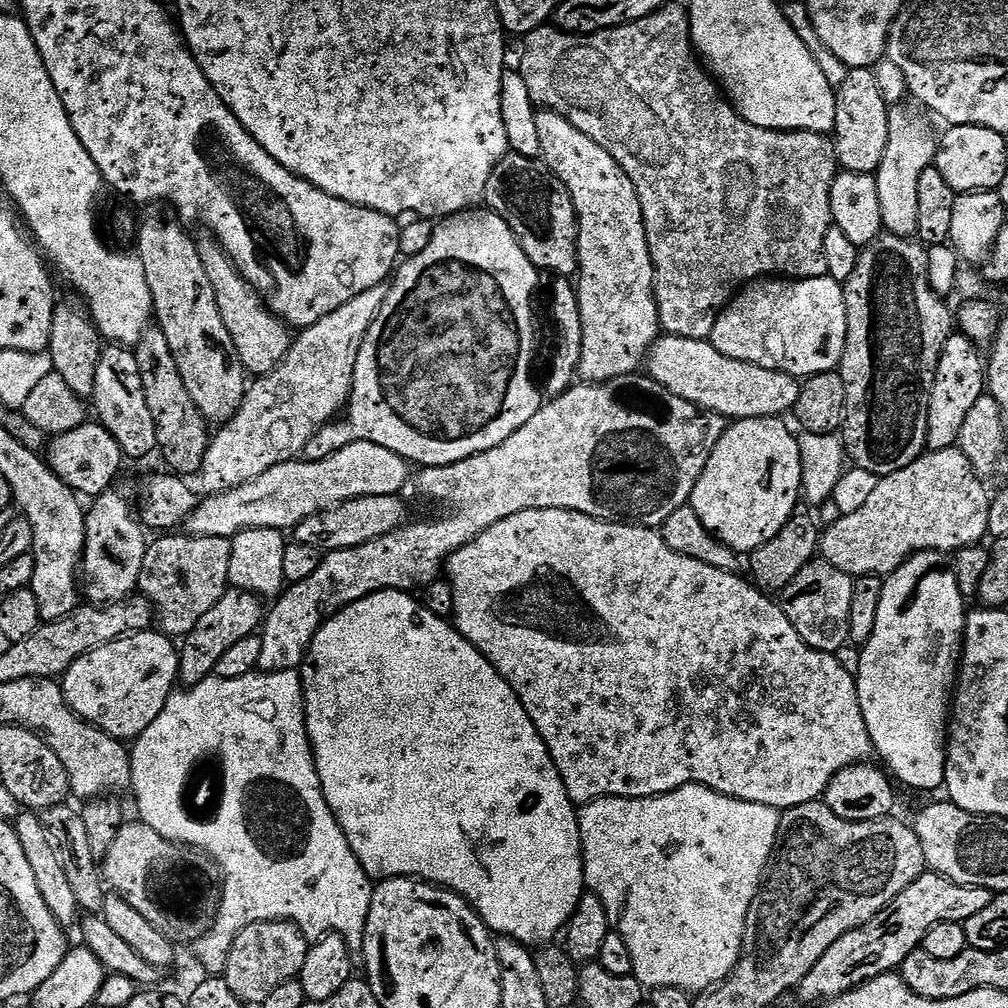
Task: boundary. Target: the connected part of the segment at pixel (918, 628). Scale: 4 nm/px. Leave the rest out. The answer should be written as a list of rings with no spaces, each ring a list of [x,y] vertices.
[[[916,552],[884,580],[878,622],[874,622],[874,634],[860,653],[856,689],[875,755],[885,760],[887,771],[897,781],[900,779],[906,787],[917,788],[920,792],[944,788],[950,709],[964,647],[964,604],[966,598],[958,590],[953,561],[939,552]]]

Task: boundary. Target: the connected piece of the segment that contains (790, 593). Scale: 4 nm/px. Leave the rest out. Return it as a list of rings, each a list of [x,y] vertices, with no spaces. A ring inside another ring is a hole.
[[[817,558],[811,560],[779,593],[780,609],[790,618],[790,626],[798,630],[798,634],[814,650],[836,653],[839,648],[849,643],[848,623],[850,622],[850,601],[854,599],[854,580],[842,570],[830,566],[827,560]]]

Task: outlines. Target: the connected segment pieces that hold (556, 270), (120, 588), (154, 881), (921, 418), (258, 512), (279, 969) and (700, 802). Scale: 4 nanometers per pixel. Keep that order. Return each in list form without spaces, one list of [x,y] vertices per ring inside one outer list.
[[[512,152],[490,176],[484,195],[487,207],[499,214],[514,230],[522,250],[541,273],[553,272],[556,278],[572,278],[577,275],[580,262],[578,234],[580,223],[576,207],[570,198],[570,190],[539,159],[531,160]]]
[[[116,490],[103,492],[91,504],[84,518],[86,542],[82,557],[82,592],[87,599],[88,596],[92,599],[89,601],[93,605],[116,604],[137,591],[149,541],[144,540],[146,529],[133,505],[131,508]]]
[[[126,822],[120,827],[114,846],[110,846],[102,861],[103,879],[107,887],[130,902],[158,934],[166,934],[177,946],[195,945],[216,921],[222,891],[219,867],[207,852],[167,840],[146,823],[135,823]]]
[[[885,235],[861,251],[858,266],[848,283],[844,285],[844,301],[846,302],[846,318],[848,333],[846,334],[846,350],[839,366],[839,371],[846,382],[846,414],[842,429],[842,443],[847,459],[862,470],[870,470],[875,476],[889,476],[898,470],[906,470],[922,455],[925,455],[928,439],[926,438],[926,418],[930,406],[930,390],[934,390],[934,378],[938,370],[938,358],[942,354],[942,346],[954,332],[954,312],[947,308],[945,297],[939,296],[930,286],[928,277],[928,253],[925,245],[912,238]]]
[[[356,440],[345,448],[327,453],[321,460],[297,458],[266,470],[254,482],[230,489],[217,496],[201,499],[186,522],[186,528],[193,536],[237,536],[247,528],[295,529],[306,518],[327,508],[336,508],[347,500],[363,496],[394,496],[403,493],[408,480],[409,461],[394,450],[378,446],[374,442]]]
[[[263,920],[251,924],[238,934],[238,938],[234,938],[222,979],[228,983],[230,990],[234,990],[241,1005],[263,1006],[266,998],[270,998],[270,994],[274,994],[275,988],[282,986],[282,982],[290,982],[299,977],[309,947],[309,937],[305,936],[298,925],[288,920]]]
[[[687,784],[673,792],[661,796],[646,798],[622,798],[607,796],[583,805],[578,812],[580,818],[580,841],[584,855],[584,883],[587,891],[602,898],[602,906],[606,906],[606,914],[610,918],[614,932],[625,940],[633,958],[631,975],[636,977],[645,989],[677,988],[689,994],[703,994],[716,987],[736,969],[740,961],[740,951],[744,945],[746,918],[750,906],[759,892],[766,875],[766,869],[776,851],[776,835],[780,829],[781,809],[762,806],[754,802],[742,802],[733,796],[723,796],[705,784]]]

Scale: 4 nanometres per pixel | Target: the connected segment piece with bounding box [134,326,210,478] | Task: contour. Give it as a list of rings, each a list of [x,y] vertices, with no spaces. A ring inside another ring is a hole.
[[[159,326],[147,328],[134,351],[138,358],[138,370],[142,373],[142,390],[146,390],[146,406],[150,406],[150,414],[154,414],[159,455],[164,455],[165,462],[172,467],[169,469],[175,475],[195,477],[206,458],[210,439],[209,421],[205,420],[202,410],[194,406],[194,398],[190,398],[186,382],[182,382],[182,374],[178,374],[178,362],[174,362],[170,342],[166,342],[166,334],[162,334]]]

